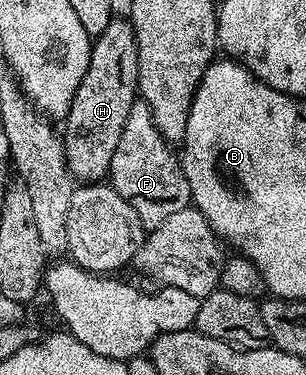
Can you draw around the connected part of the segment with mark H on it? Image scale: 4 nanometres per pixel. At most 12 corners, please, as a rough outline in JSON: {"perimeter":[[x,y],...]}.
{"perimeter":[[110,19],[62,122],[81,183],[109,175],[137,97],[129,19]]}

